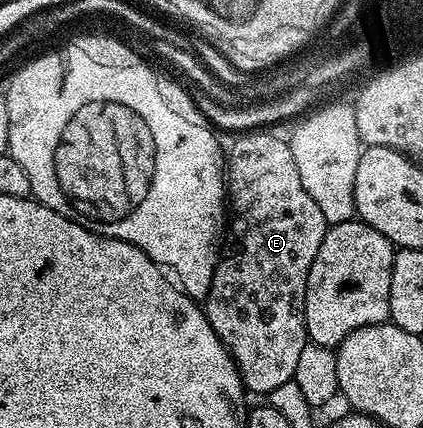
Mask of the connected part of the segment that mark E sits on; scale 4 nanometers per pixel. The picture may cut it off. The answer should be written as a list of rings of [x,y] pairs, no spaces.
[[[256,129],[236,134],[232,138],[235,140],[232,141],[231,148],[229,146],[226,148],[225,195],[229,200],[229,242],[226,244],[225,254],[220,258],[217,269],[213,273],[211,288],[205,300],[205,310],[209,325],[213,325],[213,333],[217,333],[217,337],[223,342],[225,349],[233,357],[244,388],[252,396],[255,394],[263,395],[263,397],[270,396],[271,391],[277,389],[278,386],[292,382],[294,369],[297,367],[297,361],[300,360],[301,351],[309,343],[307,327],[303,323],[305,321],[305,293],[307,292],[307,282],[309,281],[309,269],[317,257],[317,249],[321,249],[321,241],[325,237],[329,226],[325,221],[325,213],[321,213],[317,201],[313,201],[313,197],[309,197],[309,193],[305,193],[305,185],[301,185],[301,173],[297,173],[297,161],[293,161],[293,149],[290,142],[284,136],[282,139],[281,136],[270,135],[270,133],[272,132],[267,129]]]

